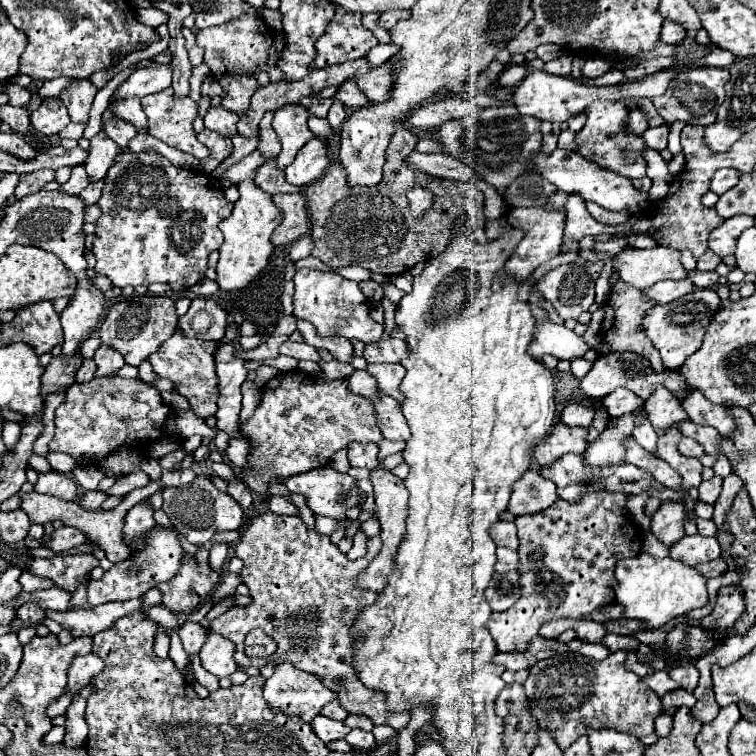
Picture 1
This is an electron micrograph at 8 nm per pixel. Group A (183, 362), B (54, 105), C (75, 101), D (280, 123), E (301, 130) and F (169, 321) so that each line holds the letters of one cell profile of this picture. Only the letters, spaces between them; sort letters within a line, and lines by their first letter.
A
B
C
D E
F

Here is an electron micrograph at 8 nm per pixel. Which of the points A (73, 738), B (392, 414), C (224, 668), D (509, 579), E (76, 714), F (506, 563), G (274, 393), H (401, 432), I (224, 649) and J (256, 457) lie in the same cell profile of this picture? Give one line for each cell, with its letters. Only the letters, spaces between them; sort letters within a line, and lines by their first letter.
A E
B H
C I
D
F
G J

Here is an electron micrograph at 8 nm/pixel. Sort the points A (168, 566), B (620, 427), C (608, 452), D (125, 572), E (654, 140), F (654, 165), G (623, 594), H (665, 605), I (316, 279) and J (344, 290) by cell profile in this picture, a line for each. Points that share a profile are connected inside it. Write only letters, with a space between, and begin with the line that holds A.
A D
B C
E
F
G H
I J

